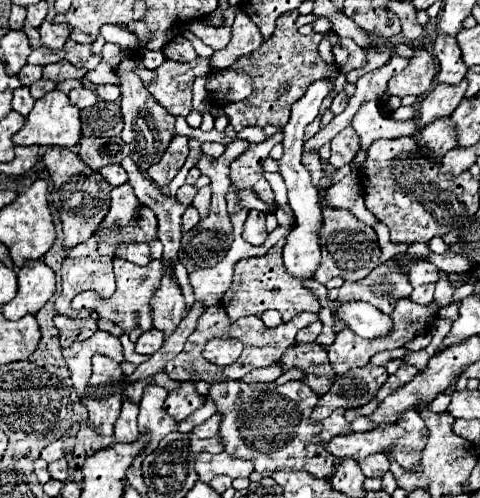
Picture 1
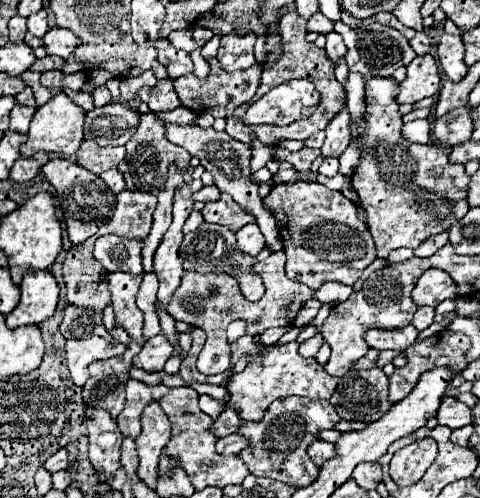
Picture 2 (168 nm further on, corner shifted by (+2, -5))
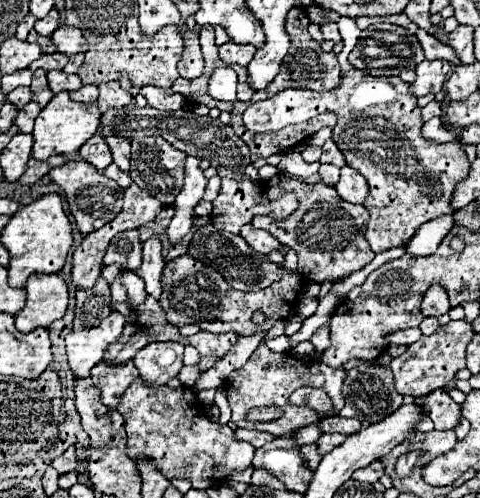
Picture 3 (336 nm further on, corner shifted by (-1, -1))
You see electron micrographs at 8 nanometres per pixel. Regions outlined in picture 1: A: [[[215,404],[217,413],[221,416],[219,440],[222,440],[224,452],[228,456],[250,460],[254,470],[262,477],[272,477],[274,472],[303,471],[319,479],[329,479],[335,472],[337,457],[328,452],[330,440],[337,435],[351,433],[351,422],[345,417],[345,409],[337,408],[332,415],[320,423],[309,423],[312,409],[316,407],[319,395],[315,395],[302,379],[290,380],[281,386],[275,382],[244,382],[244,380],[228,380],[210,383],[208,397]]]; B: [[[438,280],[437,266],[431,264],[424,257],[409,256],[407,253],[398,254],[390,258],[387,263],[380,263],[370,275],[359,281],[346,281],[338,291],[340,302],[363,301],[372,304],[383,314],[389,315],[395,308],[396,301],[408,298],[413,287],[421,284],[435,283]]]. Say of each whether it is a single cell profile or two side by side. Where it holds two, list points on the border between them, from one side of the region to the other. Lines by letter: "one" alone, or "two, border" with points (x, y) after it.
A: one
B: two, border (388, 262), (398, 266), (399, 271), (412, 287)

